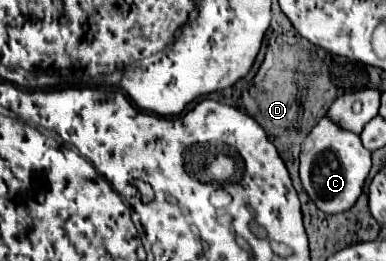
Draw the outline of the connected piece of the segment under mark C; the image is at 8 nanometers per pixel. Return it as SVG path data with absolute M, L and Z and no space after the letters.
M320 119L308 133L300 151L300 181L314 205L326 213L336 215L348 211L360 197L364 181L370 173L370 151L364 149L360 137L338 129L330 119Z

